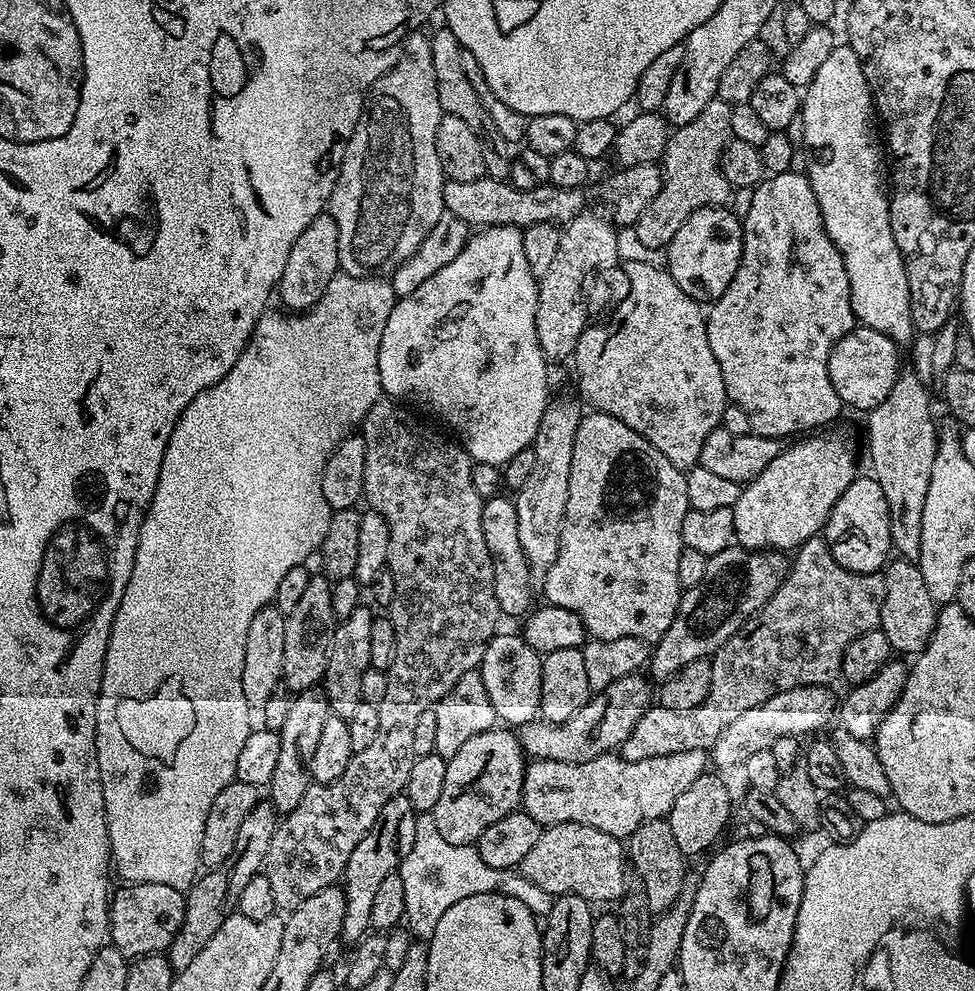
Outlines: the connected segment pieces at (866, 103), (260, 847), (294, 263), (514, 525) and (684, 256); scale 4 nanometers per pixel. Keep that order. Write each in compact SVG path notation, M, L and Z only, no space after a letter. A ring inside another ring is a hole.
M847 46L830 50L830 55L823 60L818 74L814 74L807 88L803 89L799 115L805 126L803 147L806 149L806 175L814 190L814 198L818 198L818 210L822 214L826 234L840 251L842 262L846 266L846 278L850 282L850 302L856 319L863 327L886 334L897 346L907 345L914 336L910 282L906 278L906 266L898 250L898 242L894 242L894 230L890 230L886 156L874 123L872 87L868 84L862 62L855 50Z
M271 803L256 804L254 810L246 814L246 819L238 829L238 842L230 858L226 858L224 864L205 871L188 889L184 901L184 921L166 953L173 969L190 966L190 962L194 962L198 954L202 954L202 946L206 946L206 942L210 942L210 938L218 934L218 926L222 926L225 916L236 911L236 903L243 888L250 883L250 878L261 875L266 849L270 846L270 838L274 838L277 823L278 813Z
M321 214L298 234L298 242L290 246L290 258L286 258L286 270L282 270L282 278L278 285L278 300L289 313L307 312L322 298L326 286L330 286L332 277L340 272L338 258L338 226L330 214Z
M501 494L492 496L482 506L482 538L486 538L486 550L490 550L490 562L494 570L494 598L498 598L498 606L505 617L520 616L524 618L529 615L532 604L532 587L534 581L530 574L530 566L526 562L526 554L522 552L522 542L518 538L518 510L515 499L506 498Z
M731 207L695 208L668 243L666 271L672 275L674 282L678 282L678 286L682 286L682 290L686 290L686 294L690 294L690 298L698 302L717 300L726 286L730 286L738 270L743 245L744 225Z

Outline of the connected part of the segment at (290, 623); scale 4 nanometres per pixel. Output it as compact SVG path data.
M323 574L309 575L302 598L295 604L294 610L286 614L282 650L282 684L289 693L295 694L307 688L315 688L323 681L330 638L338 623L332 606L332 586L333 581Z

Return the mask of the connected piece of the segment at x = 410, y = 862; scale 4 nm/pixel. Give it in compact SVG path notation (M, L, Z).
M430 814L417 815L414 846L410 846L410 854L406 854L398 871L406 893L406 928L420 942L431 940L434 926L438 926L442 914L446 914L446 910L454 906L454 902L470 898L470 894L501 892L510 898L518 898L518 902L522 902L522 906L526 906L526 910L534 914L547 914L554 899L549 892L542 890L542 886L534 886L534 882L520 875L519 871L486 866L473 845L451 845L446 842L438 834L434 818Z

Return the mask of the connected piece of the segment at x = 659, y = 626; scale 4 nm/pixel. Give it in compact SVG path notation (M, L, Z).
M595 410L581 415L578 434L574 434L574 458L570 458L570 494L566 498L566 514L560 531L560 549L554 566L546 574L542 582L544 600L554 606L562 606L566 610L574 610L578 618L582 618L584 631L591 639L609 640L610 638L638 638L645 642L655 642L666 634L670 622L674 622L676 611L680 605L682 589L678 582L678 554L682 554L682 518L688 513L688 499L686 498L686 475L662 450L658 450L642 434L630 430L626 422L618 422L605 412Z

